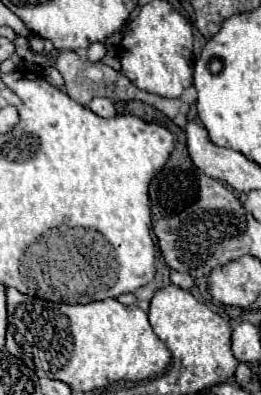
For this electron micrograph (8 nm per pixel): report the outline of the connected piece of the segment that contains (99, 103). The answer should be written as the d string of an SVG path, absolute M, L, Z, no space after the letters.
M97 97L89 103L89 109L93 113L97 113L99 117L115 117L115 107L113 103L109 103L109 99L103 99L103 97Z

